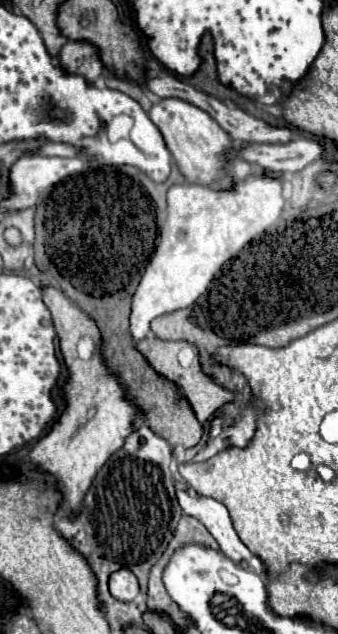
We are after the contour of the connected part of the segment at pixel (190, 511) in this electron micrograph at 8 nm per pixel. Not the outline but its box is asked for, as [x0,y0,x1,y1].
[176,490,268,576]

